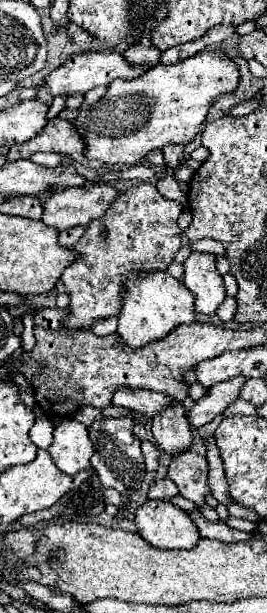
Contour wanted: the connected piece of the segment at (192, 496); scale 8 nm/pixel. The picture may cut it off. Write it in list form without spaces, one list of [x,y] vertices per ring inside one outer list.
[[[186,451],[172,459],[168,467],[168,477],[178,485],[180,495],[194,501],[196,505],[204,503],[208,489],[208,463],[206,457]]]

